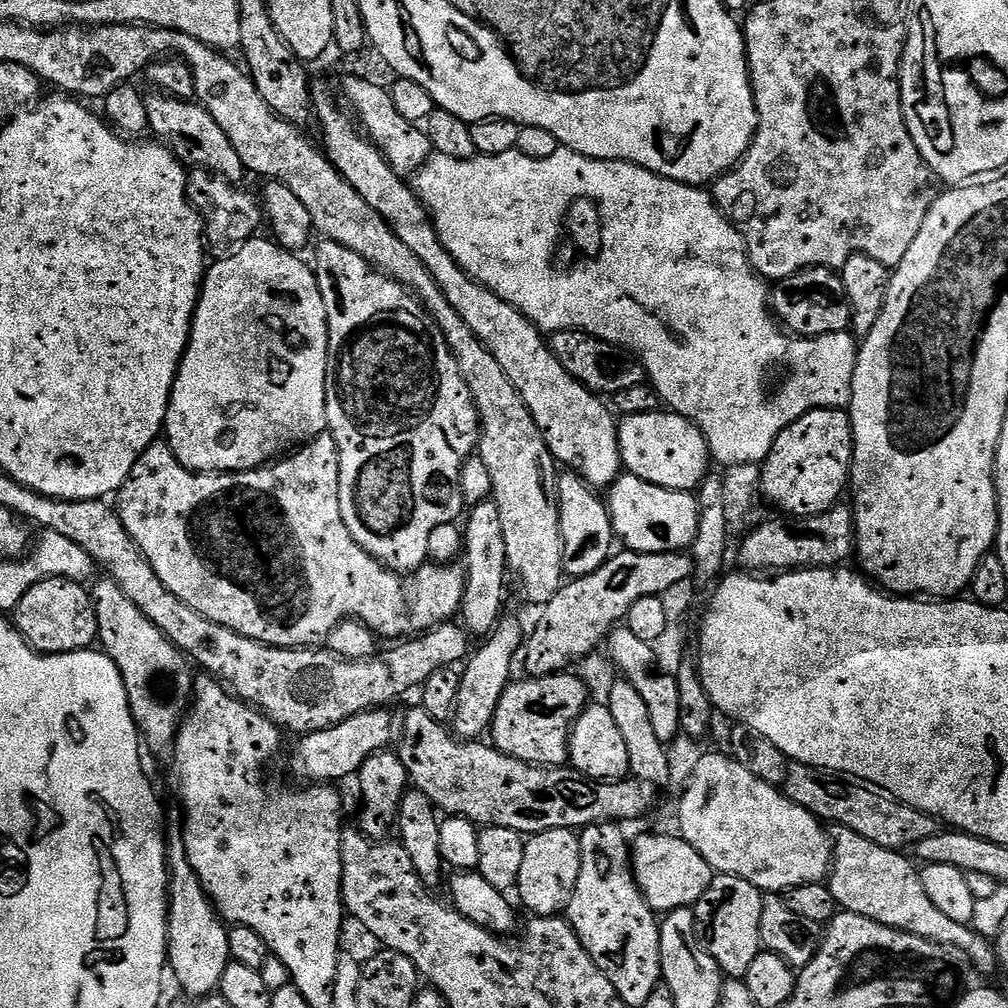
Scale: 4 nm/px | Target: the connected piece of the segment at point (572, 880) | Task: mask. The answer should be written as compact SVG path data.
M573 829L533 832L524 841L515 895L520 895L521 902L532 911L533 917L567 913L570 898L574 898L574 886L578 886L578 870L582 870L582 846Z

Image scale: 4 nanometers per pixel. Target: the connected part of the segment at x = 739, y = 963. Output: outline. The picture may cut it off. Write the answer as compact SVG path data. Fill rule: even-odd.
M713 875L706 894L694 905L696 929L700 941L706 946L710 958L718 962L721 972L728 978L743 978L750 970L754 958L762 950L762 906L764 893L755 888L746 878Z

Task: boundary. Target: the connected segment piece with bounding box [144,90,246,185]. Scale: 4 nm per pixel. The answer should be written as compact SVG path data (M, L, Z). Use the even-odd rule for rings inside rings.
M155 90L145 95L144 101L151 135L167 144L179 156L181 164L196 170L211 172L213 176L220 176L229 184L241 183L240 179L246 176L242 158L238 158L238 150L230 146L230 138L226 138L222 126L218 126L218 122L210 118L210 110L203 108L199 102L174 100L164 92Z

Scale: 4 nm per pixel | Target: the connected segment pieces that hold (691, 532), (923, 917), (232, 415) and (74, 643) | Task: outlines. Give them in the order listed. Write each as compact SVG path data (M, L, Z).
M621 474L606 492L613 533L629 552L683 552L691 549L698 534L700 501L692 492L675 492L654 486L631 474Z
M837 827L830 839L832 866L826 883L843 911L882 922L882 926L926 938L935 944L954 946L954 950L962 950L975 967L977 964L984 972L997 971L998 961L990 940L980 936L973 927L952 921L934 906L934 902L930 902L922 886L920 868L911 859L908 861L903 851L878 846L849 828Z
M253 238L237 247L225 260L209 267L204 273L204 283L200 286L200 297L196 303L196 313L192 316L192 332L188 335L188 345L184 357L180 359L180 369L172 387L172 397L168 403L168 413L164 419L163 435L172 452L182 462L184 468L192 472L248 472L252 468L263 468L275 461L281 454L303 446L310 440L328 432L326 418L326 366L328 365L328 319L326 302L316 281L315 271L299 259L297 253L289 252L271 239Z
M50 578L30 586L30 590L22 594L22 602L18 602L18 606L14 609L14 623L30 647L49 656L63 652L83 652L91 649L98 640L96 612L92 608L92 597L89 589L79 580Z

